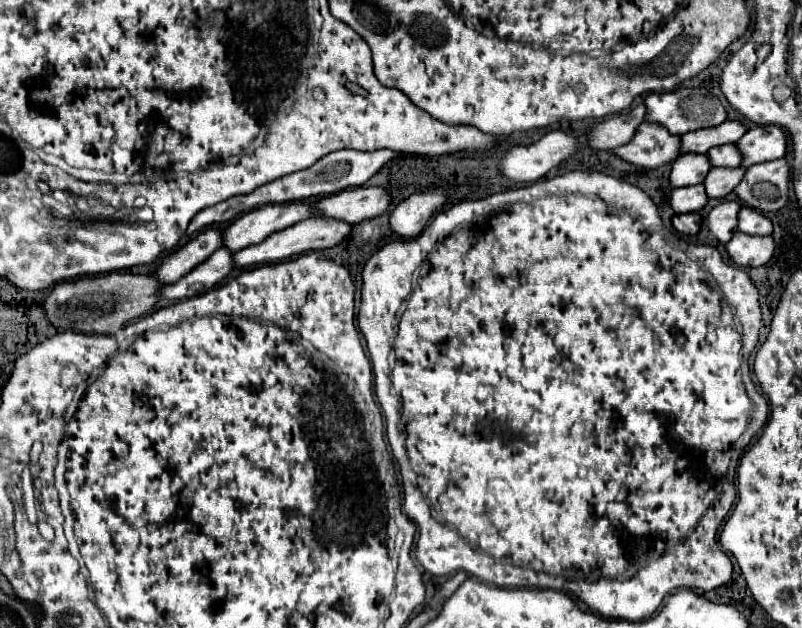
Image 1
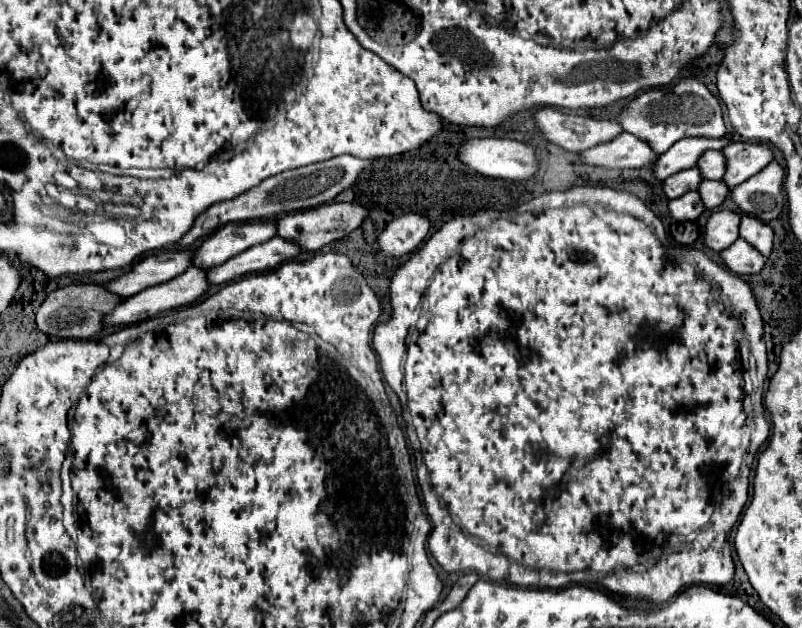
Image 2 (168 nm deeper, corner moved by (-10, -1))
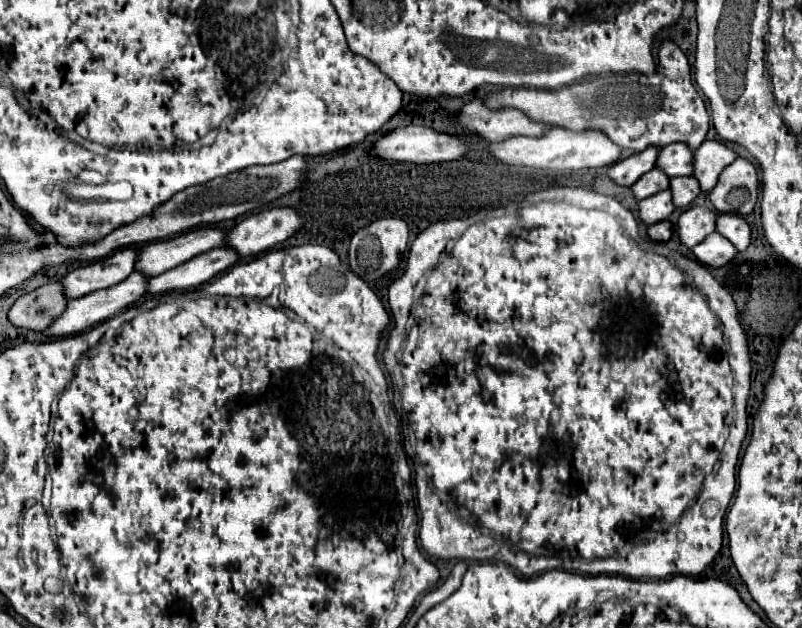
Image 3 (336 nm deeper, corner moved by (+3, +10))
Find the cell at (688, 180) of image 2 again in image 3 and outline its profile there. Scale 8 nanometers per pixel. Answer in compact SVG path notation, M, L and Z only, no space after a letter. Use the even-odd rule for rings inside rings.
M651 169L649 173L645 173L643 177L639 177L633 185L631 185L631 191L633 191L633 197L637 201L645 199L645 197L651 197L659 191L665 191L669 187L669 177L665 173L661 173L659 169Z

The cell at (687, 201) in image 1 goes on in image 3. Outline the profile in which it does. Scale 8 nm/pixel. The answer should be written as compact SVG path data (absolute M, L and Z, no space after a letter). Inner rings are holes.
M661 191L657 195L651 195L643 201L639 201L639 219L645 225L655 225L659 221L669 219L669 215L673 213L673 201L671 201L671 191Z

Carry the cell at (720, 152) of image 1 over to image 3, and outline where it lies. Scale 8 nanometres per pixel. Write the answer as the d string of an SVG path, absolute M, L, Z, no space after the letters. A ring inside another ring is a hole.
M675 143L661 149L655 167L667 173L667 177L693 175L691 161L693 161L693 151L685 143Z

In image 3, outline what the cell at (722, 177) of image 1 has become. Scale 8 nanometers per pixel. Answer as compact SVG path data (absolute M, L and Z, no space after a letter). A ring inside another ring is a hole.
M673 177L669 189L675 199L675 207L689 207L691 201L701 193L695 177Z

